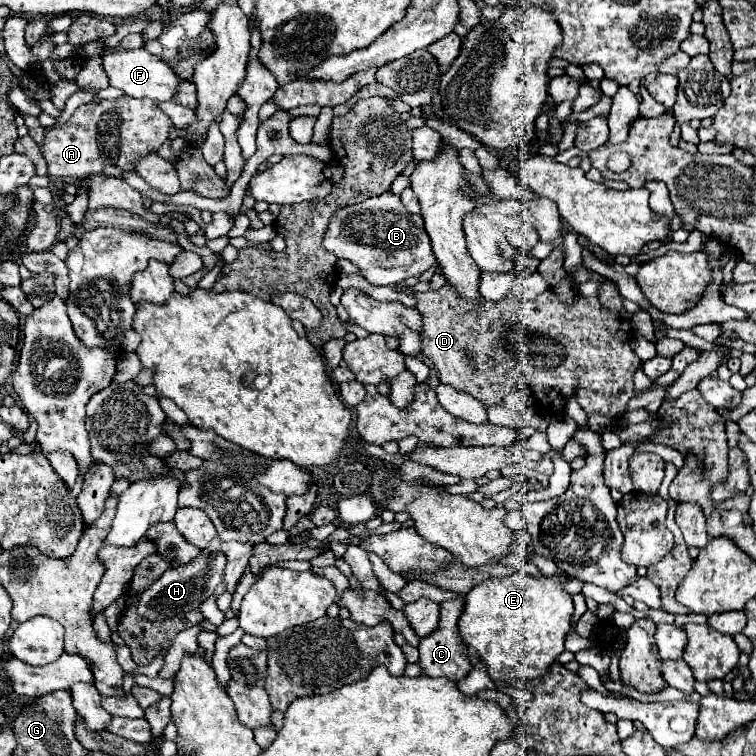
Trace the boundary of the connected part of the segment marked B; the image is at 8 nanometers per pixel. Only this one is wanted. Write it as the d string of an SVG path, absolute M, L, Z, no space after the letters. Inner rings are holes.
M384 192L336 212L328 224L322 246L338 258L356 264L372 286L386 286L410 276L420 276L438 262L430 248L422 216L408 214L400 198L392 192Z

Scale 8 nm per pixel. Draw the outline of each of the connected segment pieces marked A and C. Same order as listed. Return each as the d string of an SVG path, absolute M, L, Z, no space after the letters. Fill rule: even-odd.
M120 96L116 100L100 100L80 106L66 124L46 130L40 150L48 162L48 174L52 176L86 178L96 172L120 176L124 170L134 170L132 162L136 156L156 152L172 130L182 136L182 130L172 124L156 102Z
M464 596L440 604L440 626L438 626L438 630L434 634L426 636L424 640L420 640L420 646L418 646L418 650L420 650L418 666L422 666L422 674L426 674L426 676L444 676L452 682L460 682L470 672L472 666L466 660L466 650L460 642L458 628L456 628L462 606L464 606Z

